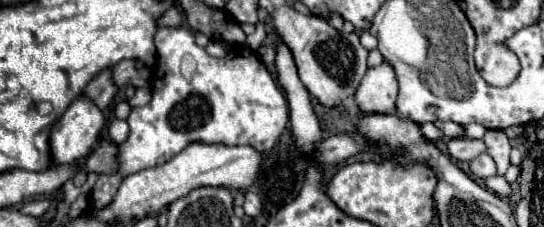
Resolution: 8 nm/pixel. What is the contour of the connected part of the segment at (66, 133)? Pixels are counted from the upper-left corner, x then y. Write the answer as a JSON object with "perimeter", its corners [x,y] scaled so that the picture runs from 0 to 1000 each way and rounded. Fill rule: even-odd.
{"perimeter":[[[145,423],[94,573],[94,687],[101,722],[131,722],[160,687],[193,546],[189,493],[160,423]]]}

